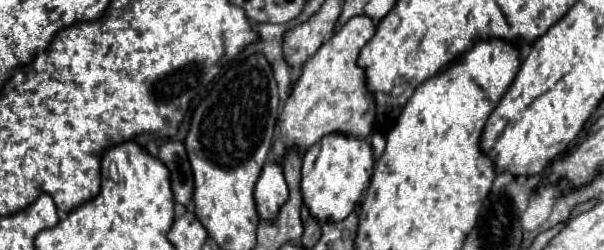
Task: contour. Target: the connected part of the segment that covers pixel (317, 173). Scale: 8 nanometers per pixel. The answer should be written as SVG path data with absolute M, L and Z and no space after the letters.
M330 133L304 153L302 197L310 215L320 221L342 221L360 203L364 187L370 183L374 167L372 145L344 133Z

